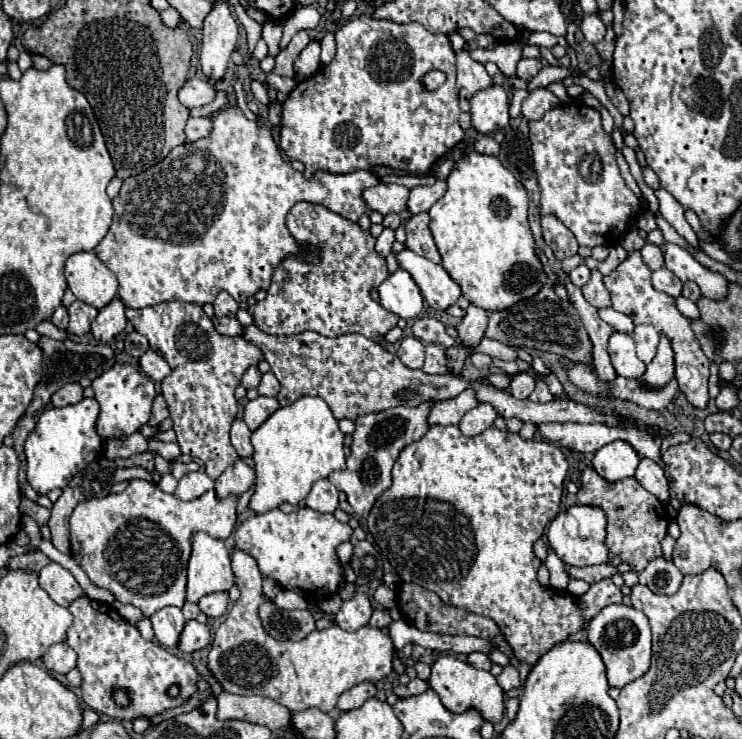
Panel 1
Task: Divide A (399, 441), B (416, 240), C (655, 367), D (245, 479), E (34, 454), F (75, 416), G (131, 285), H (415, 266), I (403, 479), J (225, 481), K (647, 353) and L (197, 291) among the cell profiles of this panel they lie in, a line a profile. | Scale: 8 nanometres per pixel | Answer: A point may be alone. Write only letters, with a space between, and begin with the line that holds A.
A
B
C
D J
E F
G L
H
I
K

